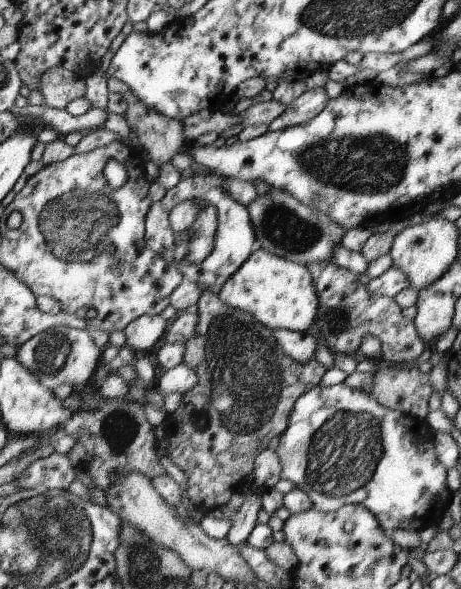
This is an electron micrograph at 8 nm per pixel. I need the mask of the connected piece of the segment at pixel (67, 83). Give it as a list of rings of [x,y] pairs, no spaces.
[[[50,67],[41,77],[38,91],[46,98],[44,104],[56,109],[64,109],[66,104],[74,98],[84,94],[85,77],[72,75],[72,71],[62,67]]]

